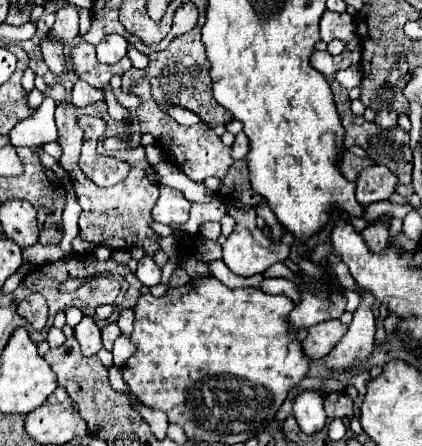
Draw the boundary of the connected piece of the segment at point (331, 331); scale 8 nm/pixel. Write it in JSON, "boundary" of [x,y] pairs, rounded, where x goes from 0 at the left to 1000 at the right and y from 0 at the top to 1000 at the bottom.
{"boundary":[[[801,715],[744,729],[739,738],[730,738],[730,751],[716,769],[720,796],[730,805],[763,805],[768,796],[777,796],[777,787],[787,787],[787,778],[796,778],[796,769],[815,756],[815,747],[820,729],[810,729]]]}

